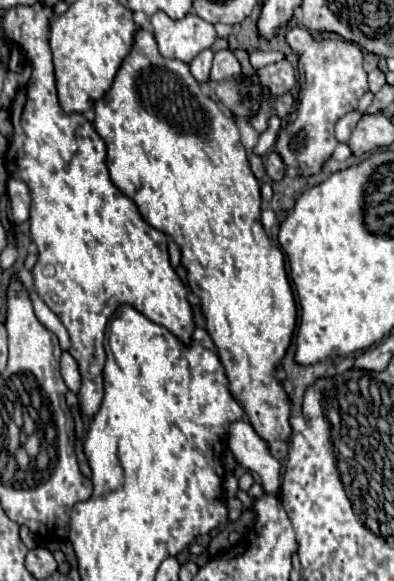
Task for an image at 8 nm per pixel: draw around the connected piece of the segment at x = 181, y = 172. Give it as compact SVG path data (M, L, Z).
M138 30L136 36L134 36L134 46L130 50L130 54L124 58L116 78L114 78L114 84L112 88L106 92L106 96L102 100L98 100L94 104L94 112L96 112L96 120L94 120L94 128L96 132L102 136L102 140L106 142L106 148L108 148L108 170L110 170L110 176L112 176L112 182L128 196L134 200L134 204L138 206L142 218L154 226L156 230L172 236L172 240L178 244L180 248L180 254L182 254L182 266L186 268L186 278L188 278L188 286L190 290L200 298L200 308L204 312L204 318L206 318L206 330L218 350L218 358L226 370L226 376L228 376L228 382L230 382L230 394L238 400L238 404L244 408L246 416L248 416L248 422L252 424L252 428L258 432L258 436L262 440L268 442L268 448L270 448L270 454L276 458L276 460L286 460L288 456L288 446L290 446L290 434L292 434L292 428L290 428L290 398L282 386L282 380L276 376L276 370L280 368L280 362L292 342L292 334L294 334L297 321L298 312L295 301L293 289L290 288L290 282L288 282L288 274L286 274L286 268L284 268L284 254L274 248L270 244L270 238L266 236L264 228L262 228L262 222L260 222L260 204L262 204L262 198L260 198L260 184L256 180L256 176L252 174L250 170L250 164L248 164L248 158L246 158L246 150L240 142L240 132L238 132L238 126L234 122L234 118L226 116L224 110L218 106L218 102L214 102L210 96L206 96L198 84L198 80L194 80L194 76L190 74L190 68L180 62L180 60L166 60L158 54L158 46L156 46L156 40L150 32L146 30Z

